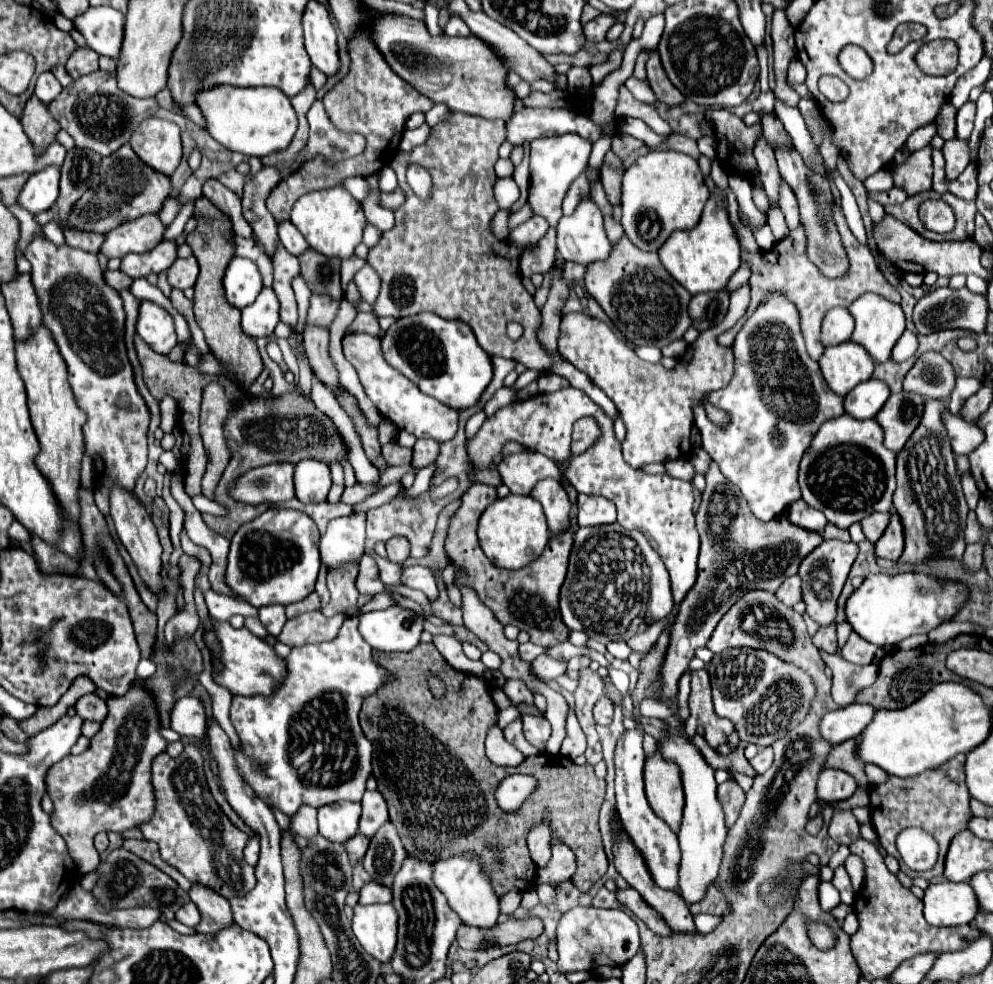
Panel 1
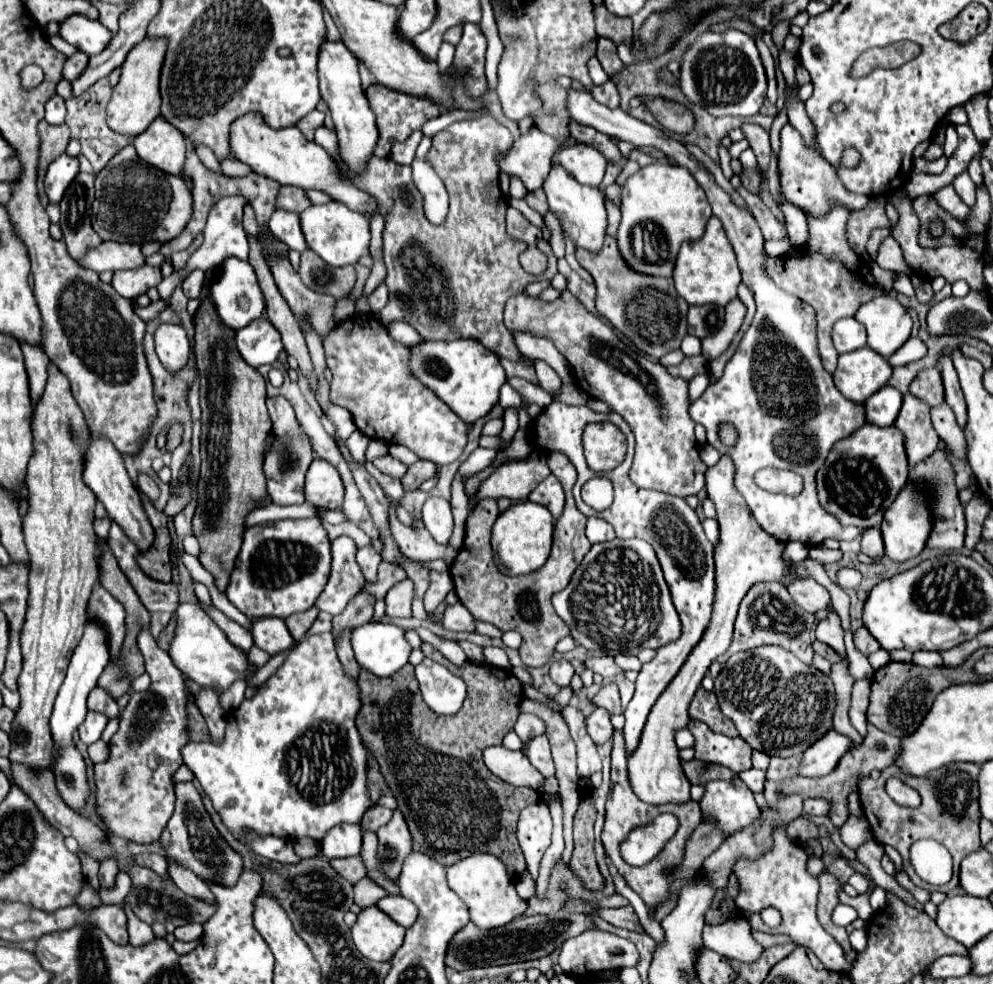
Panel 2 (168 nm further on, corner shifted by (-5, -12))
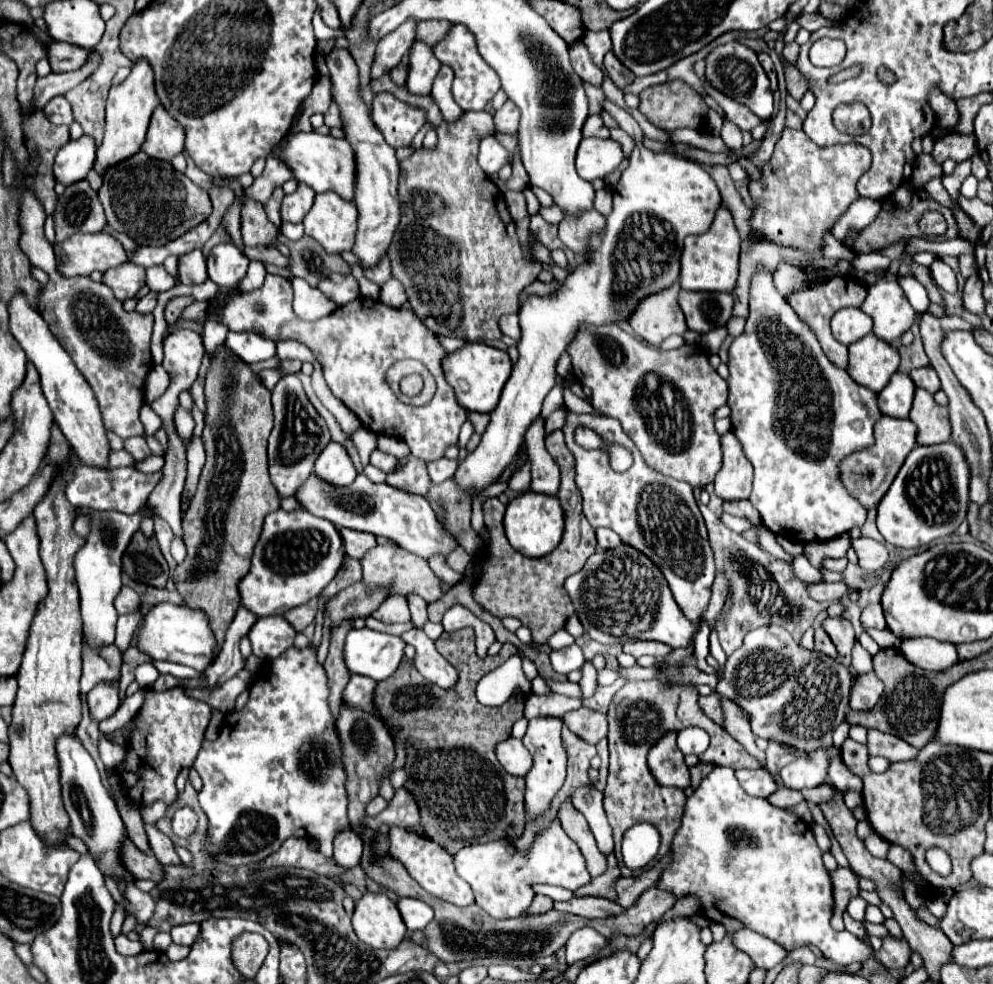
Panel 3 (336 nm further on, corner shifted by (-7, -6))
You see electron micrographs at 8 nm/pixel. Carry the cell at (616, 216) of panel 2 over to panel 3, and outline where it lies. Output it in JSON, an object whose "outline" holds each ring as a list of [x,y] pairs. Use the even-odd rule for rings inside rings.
{"outline":[[[609,188],[597,190],[593,208],[595,208],[597,212],[601,212],[603,216],[609,216],[609,214],[611,214],[611,210],[613,210],[613,194],[611,194],[611,190],[609,190]]]}

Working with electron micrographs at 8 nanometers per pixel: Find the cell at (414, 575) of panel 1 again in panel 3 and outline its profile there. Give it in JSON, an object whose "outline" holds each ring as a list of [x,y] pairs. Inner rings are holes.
{"outline":[[[391,594],[383,600],[383,604],[371,614],[377,620],[383,620],[385,624],[391,622],[407,622],[409,620],[409,606],[405,598],[399,598],[399,594]]]}

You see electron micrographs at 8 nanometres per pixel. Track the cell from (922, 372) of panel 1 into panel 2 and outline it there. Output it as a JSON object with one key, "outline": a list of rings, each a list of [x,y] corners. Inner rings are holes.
{"outline":[[[925,368],[921,370],[911,386],[909,386],[911,394],[925,400],[929,406],[937,406],[945,400],[943,392],[941,392],[941,374],[937,372],[937,368]]]}

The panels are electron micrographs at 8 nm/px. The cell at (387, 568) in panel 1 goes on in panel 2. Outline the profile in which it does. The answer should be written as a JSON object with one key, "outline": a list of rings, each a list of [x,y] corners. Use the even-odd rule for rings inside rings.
{"outline":[[[369,544],[369,546],[363,546],[357,550],[357,556],[355,556],[365,580],[373,580],[373,576],[377,576],[377,566],[381,562],[381,554]]]}

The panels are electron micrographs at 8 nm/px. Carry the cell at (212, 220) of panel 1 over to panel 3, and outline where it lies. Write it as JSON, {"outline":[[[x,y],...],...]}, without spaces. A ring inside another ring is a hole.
{"outline":[[[227,346],[215,354],[215,362],[211,362],[207,378],[205,378],[205,428],[203,428],[203,444],[207,452],[207,462],[201,470],[199,486],[195,496],[191,498],[189,510],[183,514],[183,542],[187,546],[187,558],[177,566],[173,580],[179,594],[185,598],[185,604],[191,608],[201,608],[207,612],[211,620],[213,634],[219,646],[225,640],[225,632],[235,618],[237,608],[241,606],[241,598],[237,592],[237,582],[247,574],[249,560],[253,554],[253,546],[261,534],[261,526],[267,514],[281,508],[281,498],[275,486],[269,480],[267,472],[267,438],[273,428],[273,410],[271,410],[271,392],[259,382],[259,376],[251,370],[249,364],[239,362]]]}

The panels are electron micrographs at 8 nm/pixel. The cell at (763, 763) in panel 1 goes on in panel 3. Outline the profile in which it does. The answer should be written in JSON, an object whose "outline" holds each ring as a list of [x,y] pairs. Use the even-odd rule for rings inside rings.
{"outline":[[[735,770],[735,776],[739,780],[739,784],[743,786],[743,790],[751,796],[757,796],[757,798],[767,798],[771,796],[777,786],[771,778],[771,774],[767,770]]]}

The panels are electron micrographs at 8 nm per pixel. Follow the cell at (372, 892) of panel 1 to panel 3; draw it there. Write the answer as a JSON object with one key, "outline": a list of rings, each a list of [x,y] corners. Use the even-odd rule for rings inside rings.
{"outline":[[[399,898],[397,908],[403,916],[405,926],[413,930],[423,930],[433,920],[433,908],[417,898]]]}

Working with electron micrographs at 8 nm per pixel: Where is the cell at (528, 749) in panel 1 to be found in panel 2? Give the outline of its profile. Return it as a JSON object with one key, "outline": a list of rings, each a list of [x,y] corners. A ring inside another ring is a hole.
{"outline":[[[519,714],[515,722],[515,732],[521,736],[523,744],[527,744],[529,738],[545,732],[545,722],[535,714]]]}

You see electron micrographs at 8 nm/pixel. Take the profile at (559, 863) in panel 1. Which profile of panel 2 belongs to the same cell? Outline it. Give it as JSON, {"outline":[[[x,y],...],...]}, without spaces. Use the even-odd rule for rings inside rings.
{"outline":[[[523,698],[521,702],[521,712],[533,712],[537,716],[543,716],[545,724],[547,724],[547,732],[545,736],[549,738],[549,744],[551,744],[551,752],[553,752],[553,760],[555,760],[555,768],[557,768],[557,780],[559,780],[559,794],[561,794],[561,800],[563,800],[563,828],[565,828],[565,850],[563,850],[563,860],[569,862],[571,858],[571,852],[573,852],[573,836],[571,836],[571,826],[573,826],[573,816],[577,812],[577,806],[581,802],[581,794],[577,790],[577,774],[575,774],[575,744],[569,736],[569,730],[565,728],[565,720],[561,718],[561,714],[553,708],[549,708],[547,704],[543,702],[537,702],[537,700],[529,700],[529,698]]]}

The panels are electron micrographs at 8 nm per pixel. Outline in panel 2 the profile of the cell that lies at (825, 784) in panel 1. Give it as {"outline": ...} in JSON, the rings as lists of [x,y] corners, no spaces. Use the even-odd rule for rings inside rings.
{"outline":[[[815,798],[815,800],[805,800],[803,802],[803,814],[805,816],[817,816],[817,814],[827,816],[827,812],[829,812],[829,802],[827,800]]]}

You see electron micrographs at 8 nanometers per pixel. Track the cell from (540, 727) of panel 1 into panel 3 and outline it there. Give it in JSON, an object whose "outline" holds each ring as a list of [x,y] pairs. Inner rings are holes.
{"outline":[[[533,718],[529,722],[527,734],[523,736],[523,744],[533,756],[533,768],[525,778],[525,782],[527,782],[525,804],[527,804],[529,818],[545,816],[551,810],[553,796],[563,786],[565,770],[567,770],[567,754],[561,744],[561,726],[563,726],[563,722],[559,718]]]}

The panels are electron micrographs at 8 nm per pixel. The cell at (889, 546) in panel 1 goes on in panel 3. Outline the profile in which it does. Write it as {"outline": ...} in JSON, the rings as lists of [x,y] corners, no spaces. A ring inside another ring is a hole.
{"outline":[[[953,442],[915,446],[889,492],[877,506],[877,528],[897,548],[919,548],[949,536],[965,520],[969,504],[969,466],[963,450]]]}

